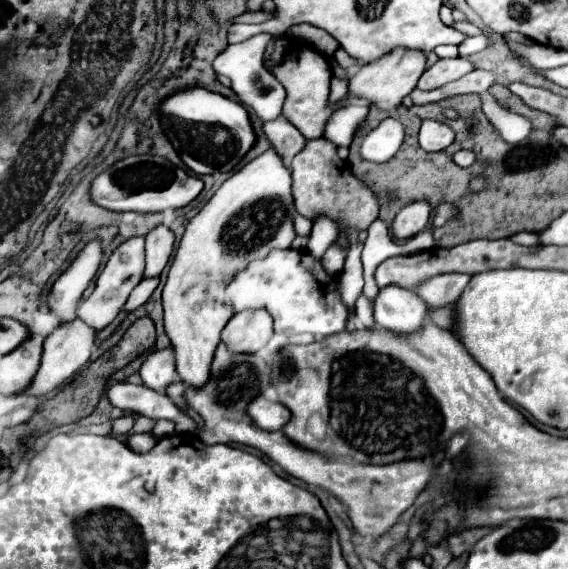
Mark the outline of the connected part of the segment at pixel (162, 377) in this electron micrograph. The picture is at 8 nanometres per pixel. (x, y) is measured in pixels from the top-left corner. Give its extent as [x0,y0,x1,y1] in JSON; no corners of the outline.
[140,347,176,391]

